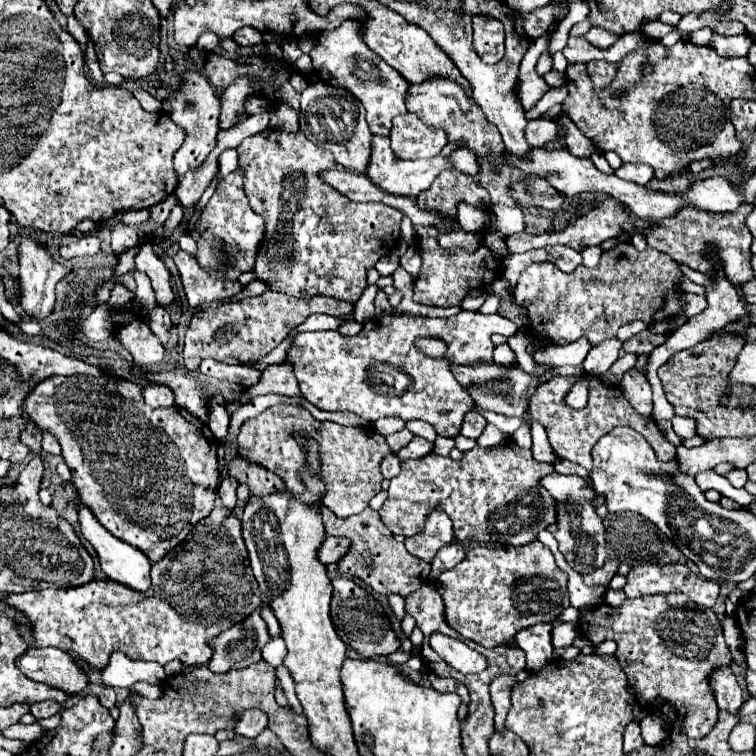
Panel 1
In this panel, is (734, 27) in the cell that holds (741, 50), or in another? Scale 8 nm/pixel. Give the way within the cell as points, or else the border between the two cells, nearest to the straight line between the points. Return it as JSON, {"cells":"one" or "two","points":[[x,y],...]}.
{"cells":"two","points":[[714,30],[715,32],[721,33],[723,34],[723,36],[728,37],[747,34]]}

